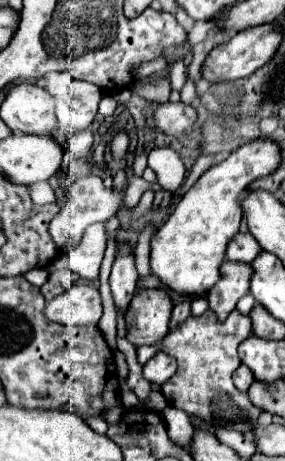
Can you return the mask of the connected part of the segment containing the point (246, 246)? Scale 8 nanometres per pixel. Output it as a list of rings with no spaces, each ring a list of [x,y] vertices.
[[[238,232],[228,248],[226,248],[226,260],[228,262],[244,262],[244,264],[250,264],[250,260],[256,258],[256,254],[260,252],[260,244],[256,244],[254,236],[252,234],[244,234],[244,232]]]

